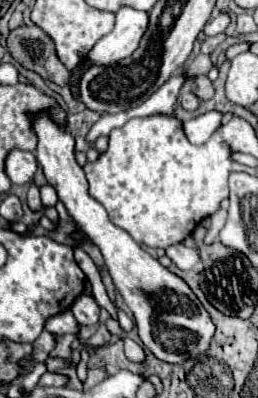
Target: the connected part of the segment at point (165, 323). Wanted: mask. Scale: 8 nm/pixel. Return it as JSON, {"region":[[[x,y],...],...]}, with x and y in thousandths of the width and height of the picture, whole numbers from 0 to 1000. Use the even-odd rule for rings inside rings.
{"region":[[[186,276],[132,281],[116,302],[124,327],[147,342],[140,397],[171,427],[186,462],[225,482],[225,497],[248,508],[271,548],[388,623],[442,719],[519,789],[535,844],[566,879],[581,879],[620,910],[651,915],[705,915],[721,905],[760,905],[767,894],[791,894],[814,874],[837,819],[791,769],[775,769],[760,739],[698,693],[667,688],[605,648],[558,633],[496,583],[442,568],[403,518],[388,518],[388,508],[372,508],[341,487],[326,427],[287,397],[287,342],[248,317],[209,307]]]}

